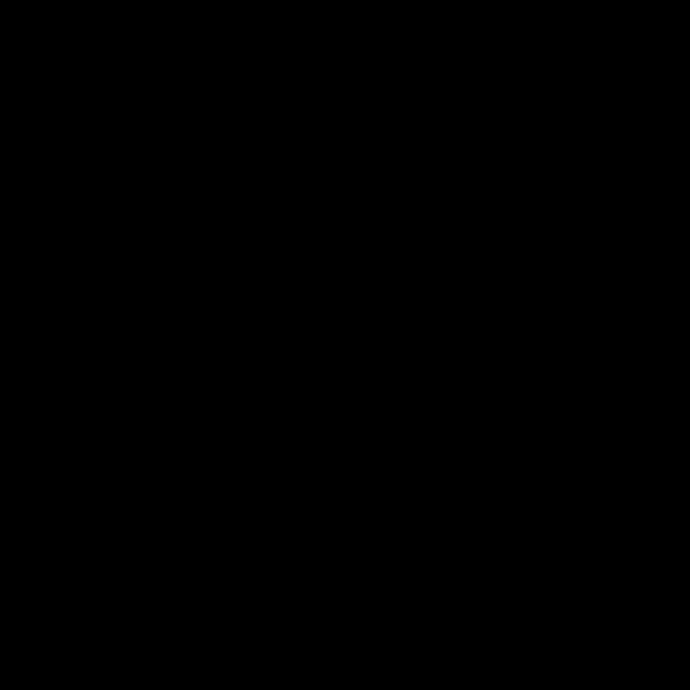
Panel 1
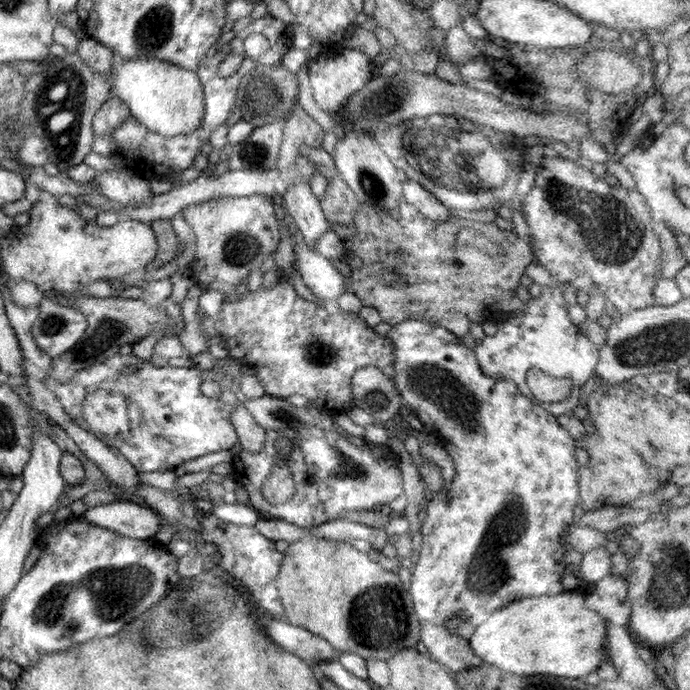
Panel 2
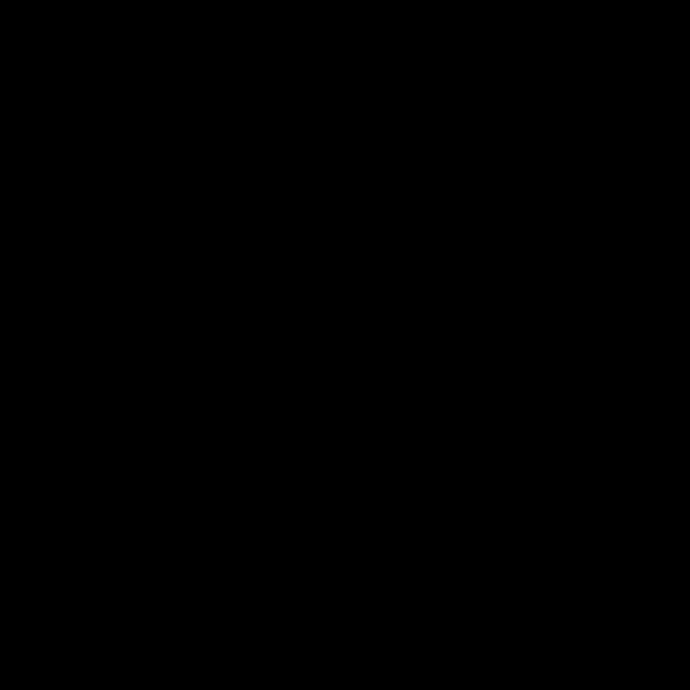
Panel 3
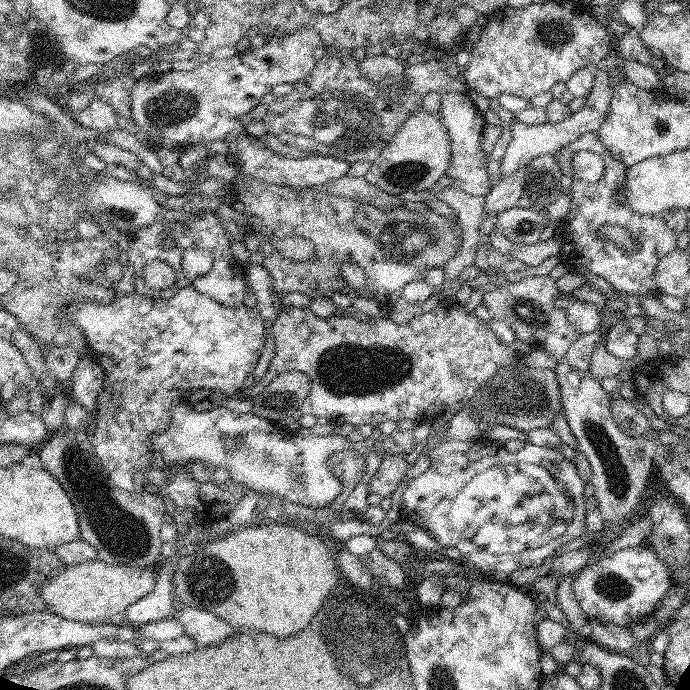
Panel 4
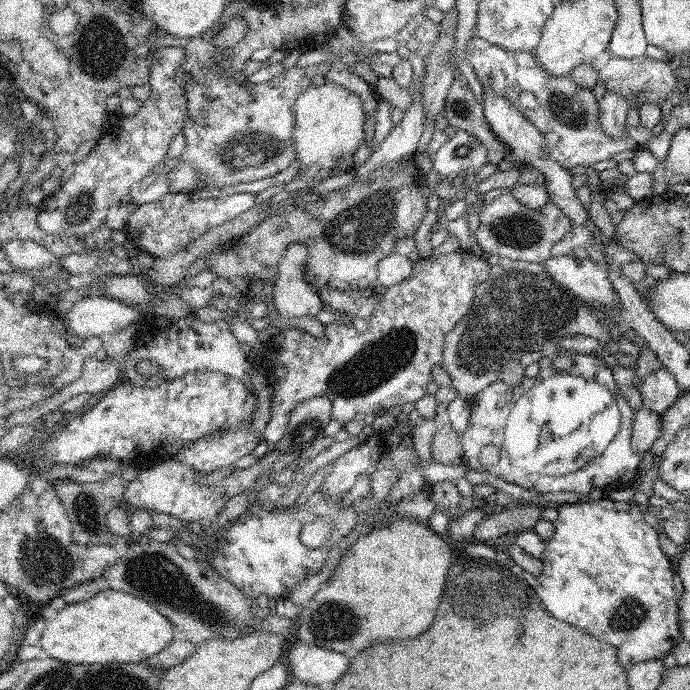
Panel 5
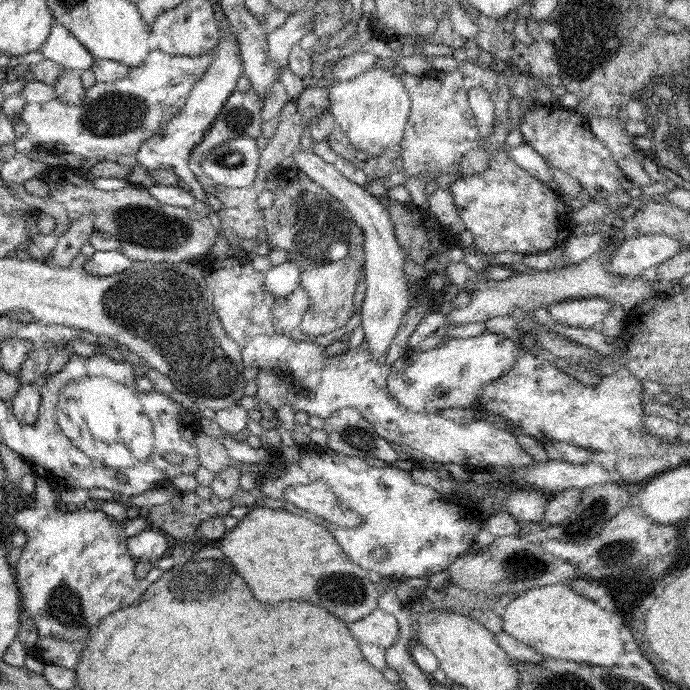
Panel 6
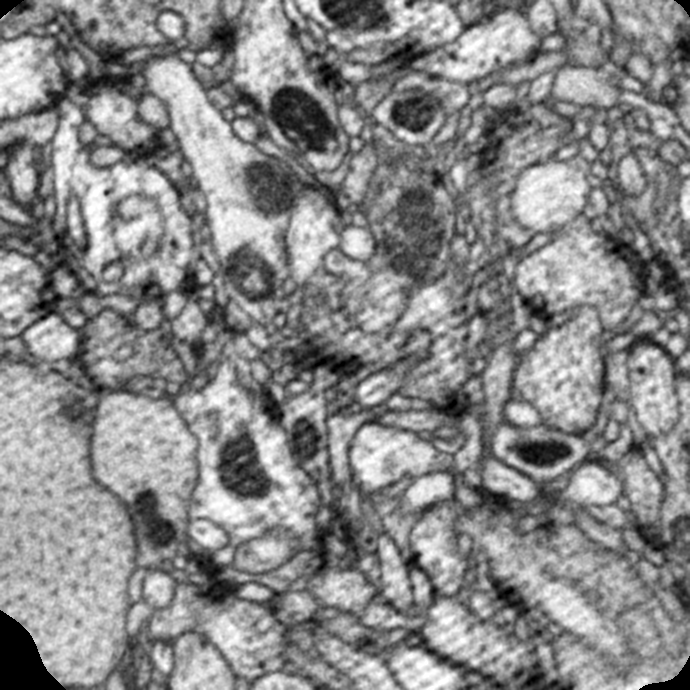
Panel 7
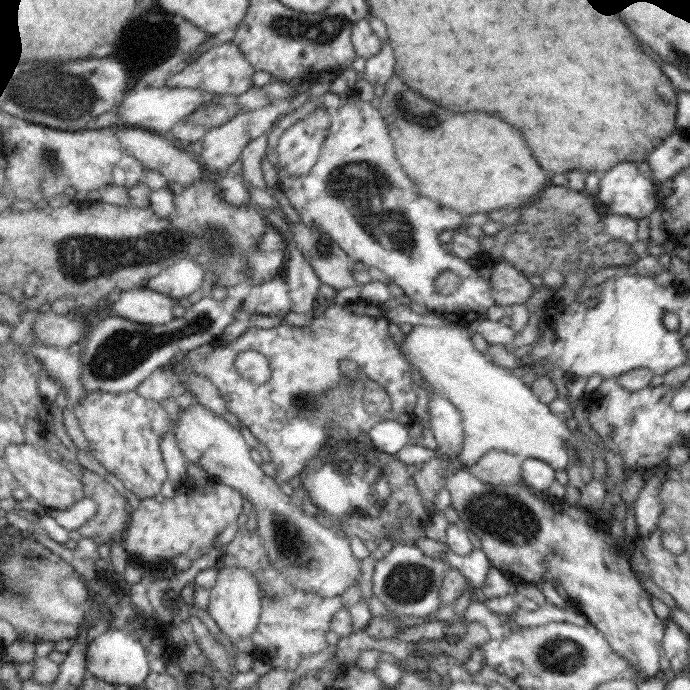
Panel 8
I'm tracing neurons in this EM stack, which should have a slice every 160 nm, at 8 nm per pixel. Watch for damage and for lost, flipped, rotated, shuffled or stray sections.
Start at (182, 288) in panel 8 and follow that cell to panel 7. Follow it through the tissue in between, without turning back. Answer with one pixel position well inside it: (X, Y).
(425, 492)

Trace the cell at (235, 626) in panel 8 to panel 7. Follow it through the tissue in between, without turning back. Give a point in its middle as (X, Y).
(546, 199)

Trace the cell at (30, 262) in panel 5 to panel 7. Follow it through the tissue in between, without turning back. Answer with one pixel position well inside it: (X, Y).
(592, 484)

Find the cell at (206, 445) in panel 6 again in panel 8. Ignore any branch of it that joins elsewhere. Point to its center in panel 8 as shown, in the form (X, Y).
(510, 288)

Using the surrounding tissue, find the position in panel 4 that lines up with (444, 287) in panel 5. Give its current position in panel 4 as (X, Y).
(459, 338)

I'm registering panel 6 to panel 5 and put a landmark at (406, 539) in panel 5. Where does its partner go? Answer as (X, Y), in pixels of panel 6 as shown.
(269, 528)

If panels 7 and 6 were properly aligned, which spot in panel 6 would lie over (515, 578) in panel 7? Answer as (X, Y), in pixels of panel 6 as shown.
(651, 377)

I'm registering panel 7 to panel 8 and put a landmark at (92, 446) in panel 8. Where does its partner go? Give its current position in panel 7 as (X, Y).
(600, 393)

